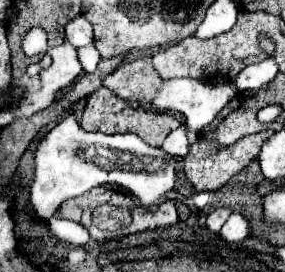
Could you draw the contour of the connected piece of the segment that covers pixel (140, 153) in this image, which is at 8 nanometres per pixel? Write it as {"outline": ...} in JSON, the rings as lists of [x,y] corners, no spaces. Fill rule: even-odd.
{"outline":[[[69,115],[67,119],[63,119],[61,123],[57,123],[37,145],[37,151],[35,151],[35,177],[33,177],[33,183],[31,183],[31,205],[35,209],[35,213],[41,217],[41,219],[49,219],[51,215],[57,213],[59,205],[67,199],[73,199],[73,197],[79,197],[83,195],[85,191],[97,187],[97,185],[119,185],[119,187],[125,187],[127,191],[131,191],[139,203],[143,207],[149,207],[149,209],[155,209],[163,195],[167,191],[173,189],[175,185],[175,159],[165,153],[163,149],[159,147],[151,147],[147,143],[143,143],[137,135],[129,133],[129,135],[99,135],[99,133],[87,133],[77,121],[73,115]]]}

